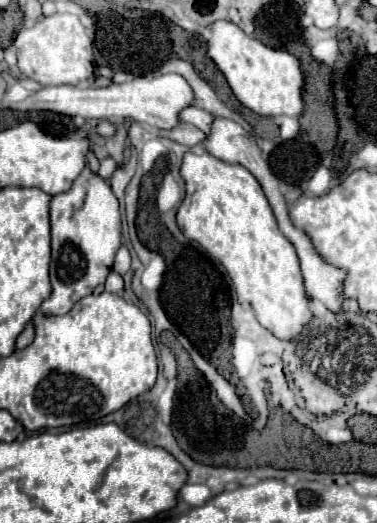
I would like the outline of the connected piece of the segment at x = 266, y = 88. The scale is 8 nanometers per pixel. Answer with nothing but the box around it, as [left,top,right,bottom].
[207,20,305,118]

